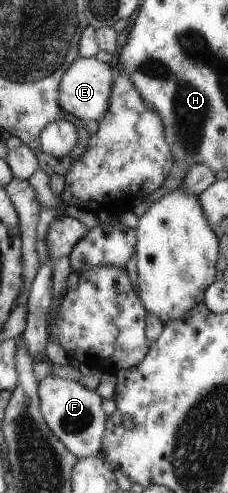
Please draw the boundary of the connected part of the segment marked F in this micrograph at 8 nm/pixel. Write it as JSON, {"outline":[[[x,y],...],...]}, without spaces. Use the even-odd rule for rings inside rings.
{"outline":[[[48,375],[38,383],[37,392],[38,408],[42,412],[42,418],[59,441],[67,447],[69,453],[72,453],[77,459],[99,456],[106,421],[101,411],[101,399],[95,390],[87,389],[73,379]]]}

